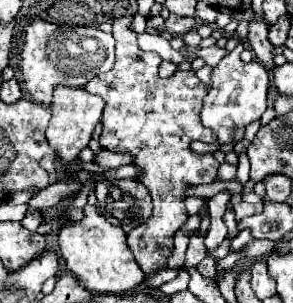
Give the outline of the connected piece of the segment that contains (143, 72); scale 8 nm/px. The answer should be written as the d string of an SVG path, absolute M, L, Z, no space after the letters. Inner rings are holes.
M120 17L112 23L112 35L116 39L116 61L114 67L90 79L84 89L88 93L100 95L106 101L102 115L102 149L114 153L130 153L132 163L140 167L138 181L150 191L154 201L152 219L128 233L128 247L132 249L136 263L146 275L164 269L166 259L172 251L174 233L186 223L188 213L184 207L186 189L190 185L212 183L218 171L218 161L212 153L194 153L190 149L192 141L214 143L214 131L200 123L202 97L206 95L206 85L194 75L194 71L177 70L172 77L158 77L160 55L146 53L138 47L136 35L130 31L132 17Z

